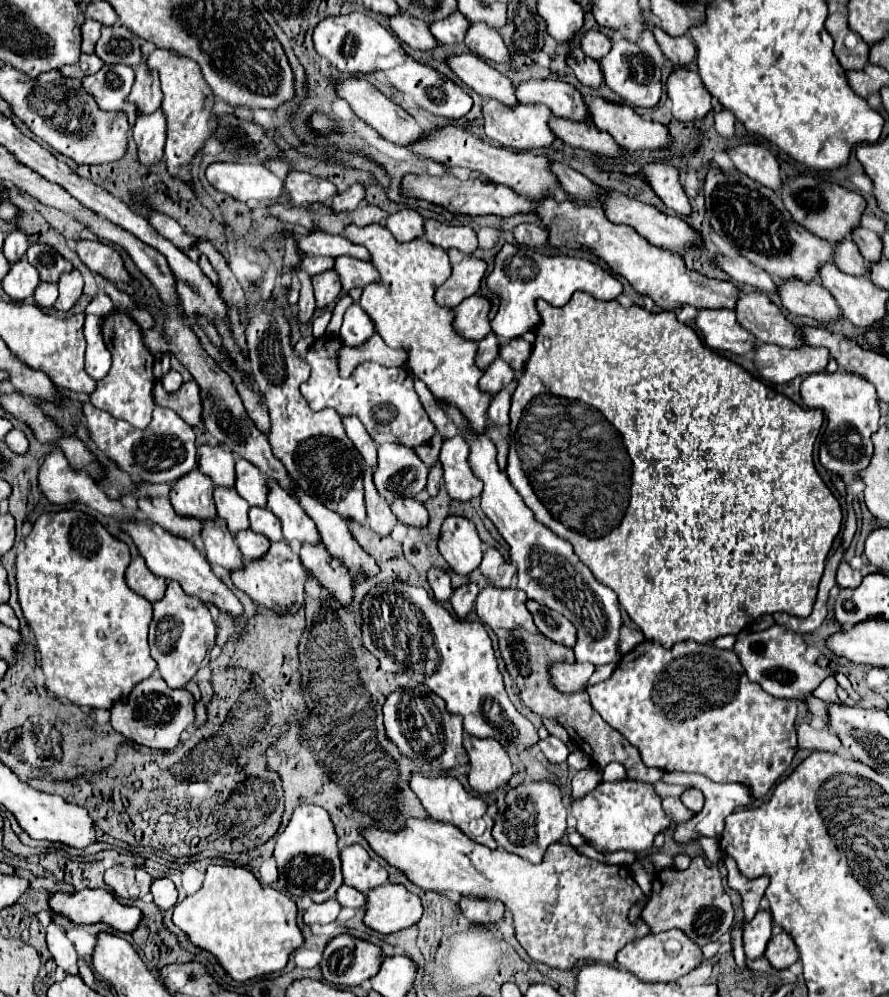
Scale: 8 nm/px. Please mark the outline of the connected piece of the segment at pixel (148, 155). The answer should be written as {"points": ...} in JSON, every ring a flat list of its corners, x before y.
{"points":[[161,107,153,115,137,115,133,139,139,147,139,161,143,165,153,165,163,159,165,131,165,113,161,111]]}

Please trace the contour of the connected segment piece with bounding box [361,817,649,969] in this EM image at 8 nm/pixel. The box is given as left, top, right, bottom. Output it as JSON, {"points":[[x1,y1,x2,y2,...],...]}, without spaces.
{"points":[[411,817,405,821,405,827,401,827,395,833,367,827,365,831,361,831,361,835,365,835,367,843,379,857,383,857,391,867,397,867,399,871,403,871,421,889,457,891,463,897,487,897,487,899,503,901,503,905,513,913,515,935,521,947,527,951,527,955,533,961,541,961,549,967,571,969,579,965,579,961,613,963,621,947,625,947,633,939,649,935,649,929,645,929,643,921,639,921,637,925,631,925,627,919,629,909,635,903,645,899,629,867,603,865,585,855,579,855,571,845,565,845,565,843,549,845,543,861,535,865,535,863,529,863,527,859,521,859,519,855,507,853,501,847,489,849,485,845,479,845,471,841,457,827,435,821,431,817,427,819]]}

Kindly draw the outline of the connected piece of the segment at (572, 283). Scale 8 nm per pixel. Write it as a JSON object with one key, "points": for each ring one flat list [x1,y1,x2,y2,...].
{"points":[[511,243,501,247,495,259,495,271,491,271,487,277,487,285,499,297,499,309,491,321,491,327,501,343,537,329,537,323,541,323,541,317,537,315,537,299,543,299,555,307,563,307,575,291,585,291,601,301,615,301,623,293,623,285,611,273,603,271,591,261,567,255,545,257,535,249]]}

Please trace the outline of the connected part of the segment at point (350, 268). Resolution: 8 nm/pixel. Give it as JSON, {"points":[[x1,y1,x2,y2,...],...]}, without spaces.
{"points":[[337,257,335,271,341,275,343,293,347,293,353,287,367,287,369,283,379,281,379,271,373,267,373,263,355,259,355,257]]}

